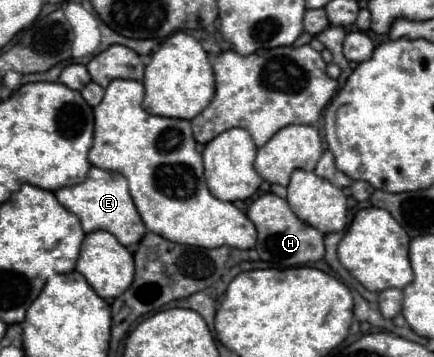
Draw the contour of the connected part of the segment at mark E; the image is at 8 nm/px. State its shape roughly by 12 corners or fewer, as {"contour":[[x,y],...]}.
{"contour":[[91,166],[55,191],[85,233],[137,245],[147,227],[121,173]]}

